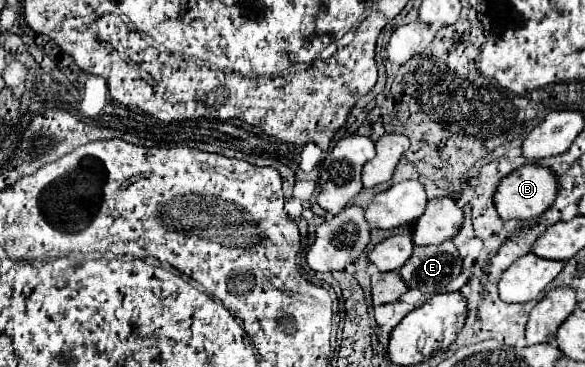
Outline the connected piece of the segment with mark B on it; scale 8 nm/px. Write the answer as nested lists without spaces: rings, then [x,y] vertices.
[[[527,163],[501,179],[495,191],[495,207],[503,219],[533,219],[545,213],[555,203],[557,193],[559,183],[555,171],[537,163]]]

